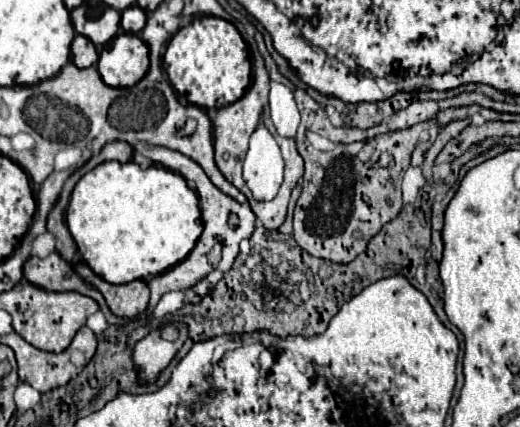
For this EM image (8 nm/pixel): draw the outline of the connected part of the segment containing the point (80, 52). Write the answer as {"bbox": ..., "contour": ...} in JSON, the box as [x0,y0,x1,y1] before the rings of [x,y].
{"bbox":[72,36,98,68],"contour":[[[76,36],[72,42],[72,60],[78,68],[88,68],[92,62],[98,62],[96,46],[86,40],[86,36]]]}

